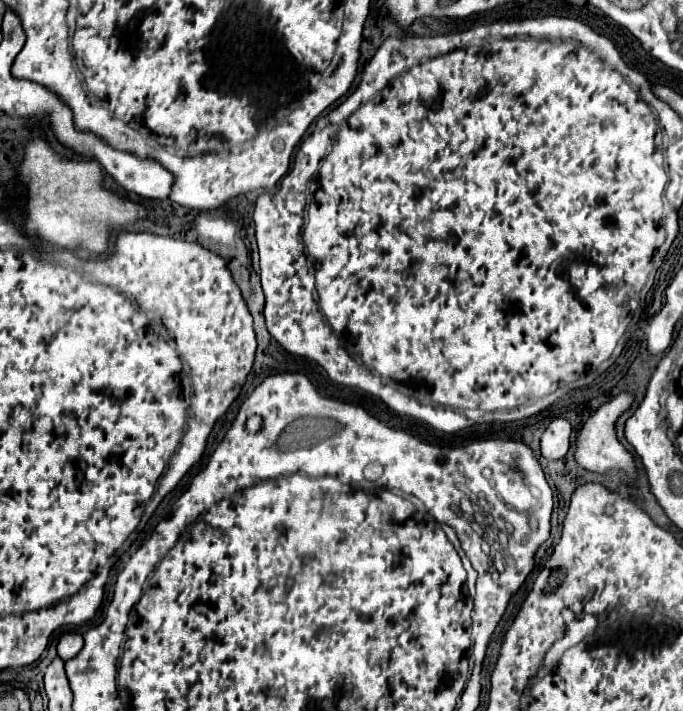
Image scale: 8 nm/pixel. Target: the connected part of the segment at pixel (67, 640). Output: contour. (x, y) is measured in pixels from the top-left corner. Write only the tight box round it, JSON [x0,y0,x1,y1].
[58,633,84,661]

